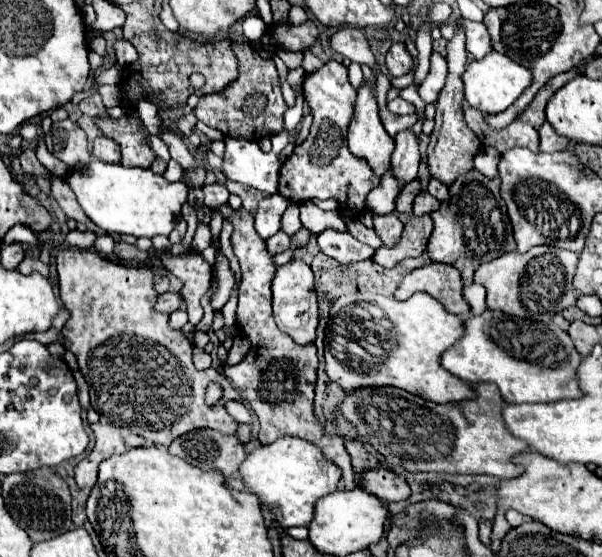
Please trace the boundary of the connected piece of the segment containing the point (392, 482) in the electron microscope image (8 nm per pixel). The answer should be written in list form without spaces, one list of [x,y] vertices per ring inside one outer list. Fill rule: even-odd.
[[[377,466],[375,470],[363,474],[361,484],[363,490],[375,494],[383,502],[401,502],[409,498],[409,486],[405,484],[405,480],[385,470],[383,466]]]

